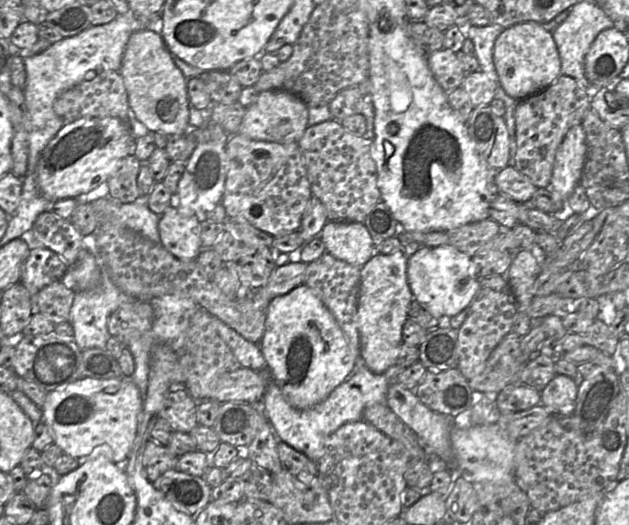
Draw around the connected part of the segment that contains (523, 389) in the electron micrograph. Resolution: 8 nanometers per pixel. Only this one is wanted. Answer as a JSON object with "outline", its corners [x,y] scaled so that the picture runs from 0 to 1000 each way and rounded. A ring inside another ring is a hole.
{"outline":[[[811,733],[789,752],[795,787],[820,787],[860,770],[860,750],[833,733]]]}

